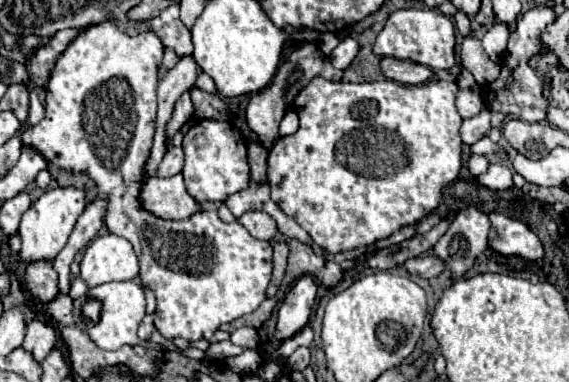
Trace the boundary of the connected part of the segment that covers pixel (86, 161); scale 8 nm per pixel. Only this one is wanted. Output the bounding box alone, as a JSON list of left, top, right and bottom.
[21,22,273,340]

